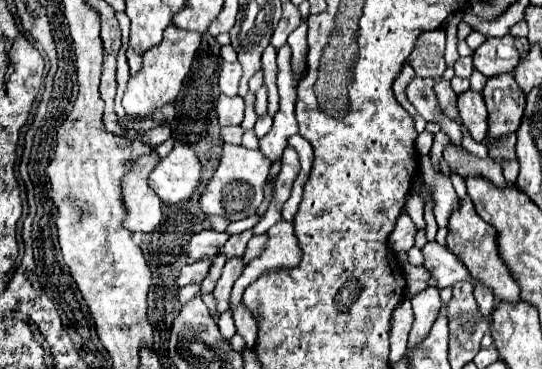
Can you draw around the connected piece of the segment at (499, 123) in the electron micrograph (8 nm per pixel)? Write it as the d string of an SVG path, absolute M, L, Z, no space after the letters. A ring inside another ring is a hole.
M511 74L489 78L483 98L489 112L489 138L499 140L519 130L525 112L525 94Z

